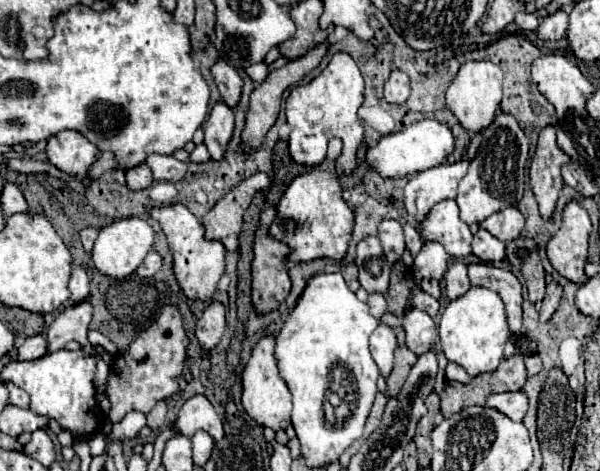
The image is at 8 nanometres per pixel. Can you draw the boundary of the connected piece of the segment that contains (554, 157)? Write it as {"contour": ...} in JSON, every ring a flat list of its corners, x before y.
{"contour":[[546,126,540,132,538,148,530,164,530,186,540,206,540,216,544,220,552,220,552,212,554,212,558,194,564,186,560,168,566,162,570,162,570,156,558,148,556,128]]}

